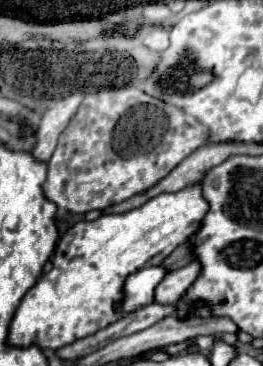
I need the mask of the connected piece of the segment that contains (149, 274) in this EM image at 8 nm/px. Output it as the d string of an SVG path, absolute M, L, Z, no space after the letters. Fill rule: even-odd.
M161 266L145 268L145 270L131 274L125 282L125 300L123 300L121 308L125 312L131 312L131 310L137 310L145 304L151 304L153 302L153 290L165 274L167 274L167 270Z

